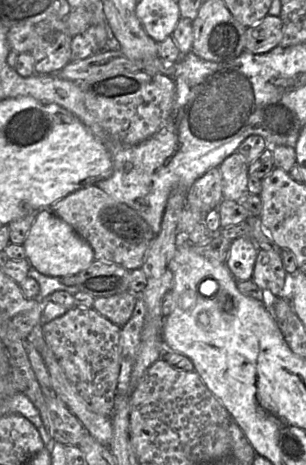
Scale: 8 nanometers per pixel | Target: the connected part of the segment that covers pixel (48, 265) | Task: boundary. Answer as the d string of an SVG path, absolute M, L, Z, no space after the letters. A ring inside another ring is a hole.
M50 208L41 209L36 213L23 246L31 267L50 277L77 275L87 269L94 260L94 251L90 244L72 226L56 216Z

